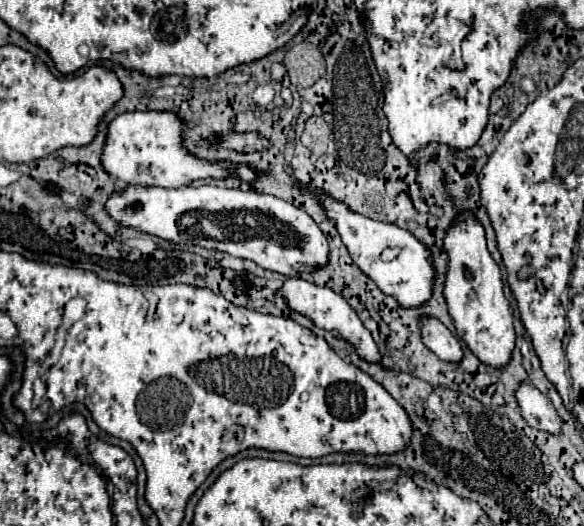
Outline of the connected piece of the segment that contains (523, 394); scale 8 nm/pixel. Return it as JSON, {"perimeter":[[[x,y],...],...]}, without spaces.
{"perimeter":[[[528,380],[518,384],[516,400],[518,400],[518,406],[520,406],[520,412],[522,412],[524,420],[532,428],[538,428],[538,430],[544,430],[544,432],[550,432],[550,434],[560,432],[560,418],[556,414],[556,408]]]}

